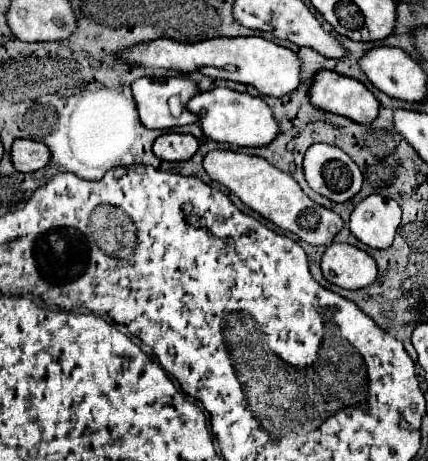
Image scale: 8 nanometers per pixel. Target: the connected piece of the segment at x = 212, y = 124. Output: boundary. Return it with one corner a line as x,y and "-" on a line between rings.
214,88
192,96
186,108
198,116
198,126
202,128
204,136
214,142
234,146
266,146
278,134
278,124
262,96
240,94
230,88

